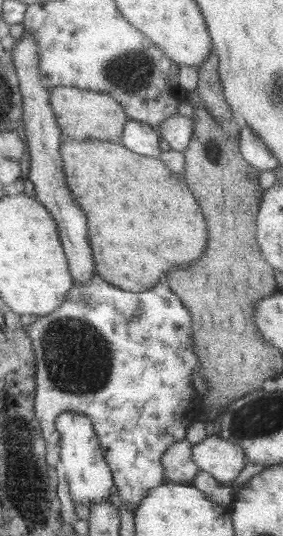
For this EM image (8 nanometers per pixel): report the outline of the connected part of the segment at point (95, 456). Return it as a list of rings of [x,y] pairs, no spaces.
[[[65,412],[60,414],[55,426],[60,433],[60,462],[73,501],[79,506],[91,508],[94,504],[109,498],[116,481],[102,449],[93,419],[85,414]]]

